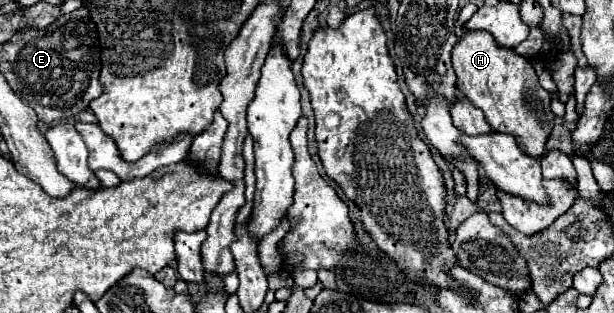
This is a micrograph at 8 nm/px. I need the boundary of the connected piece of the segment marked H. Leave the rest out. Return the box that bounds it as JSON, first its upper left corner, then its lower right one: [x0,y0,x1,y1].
[452,27,554,157]

